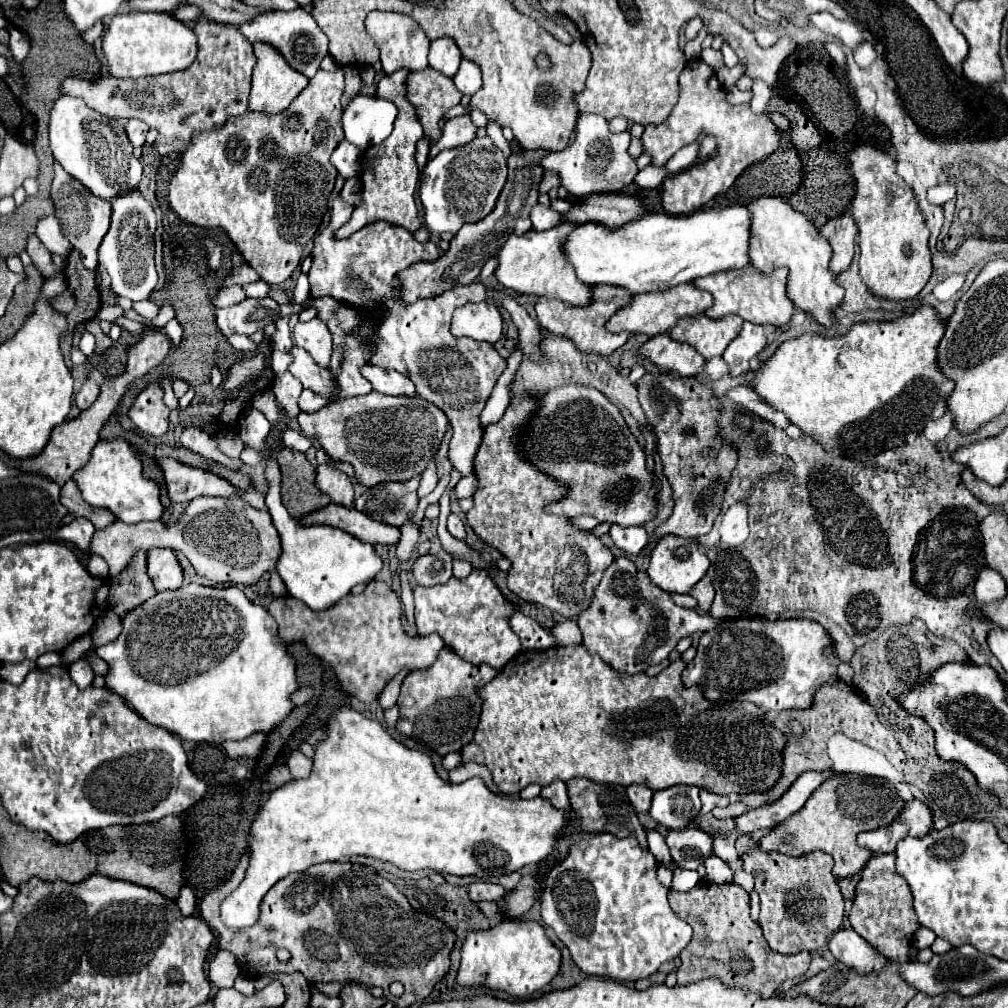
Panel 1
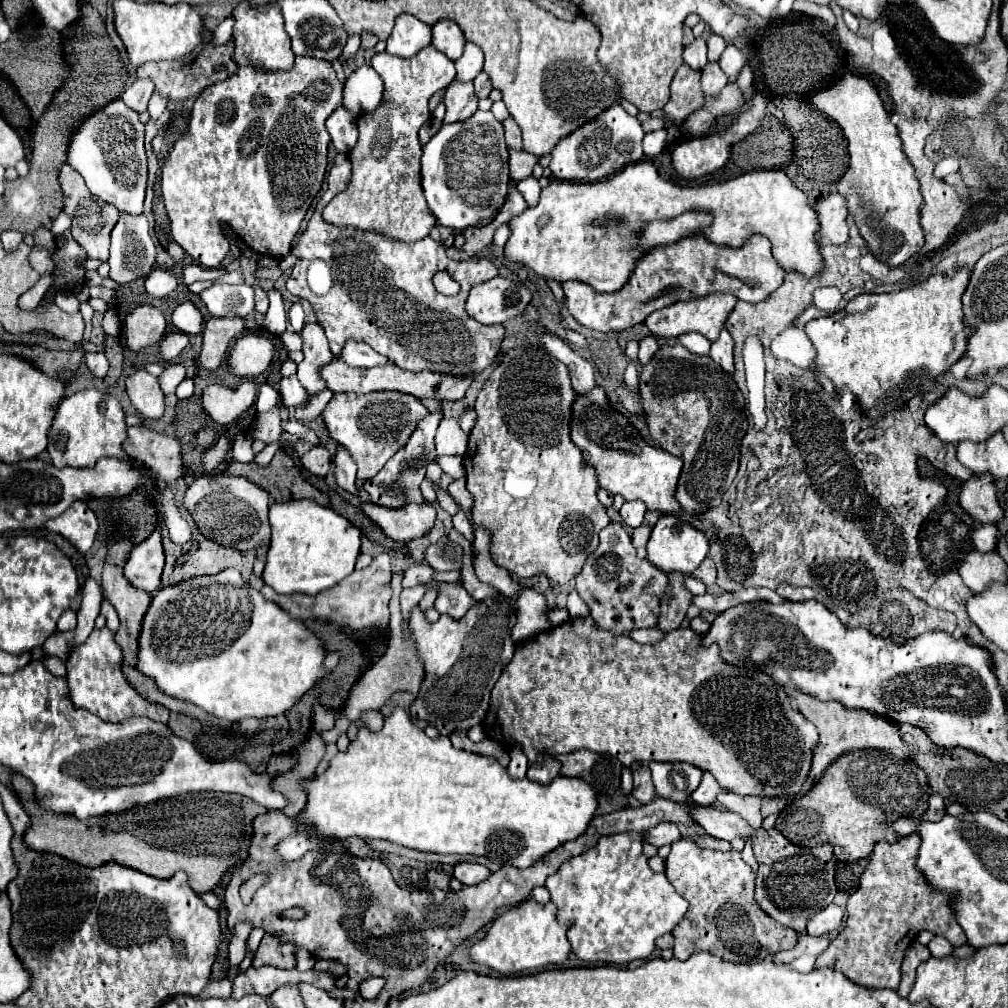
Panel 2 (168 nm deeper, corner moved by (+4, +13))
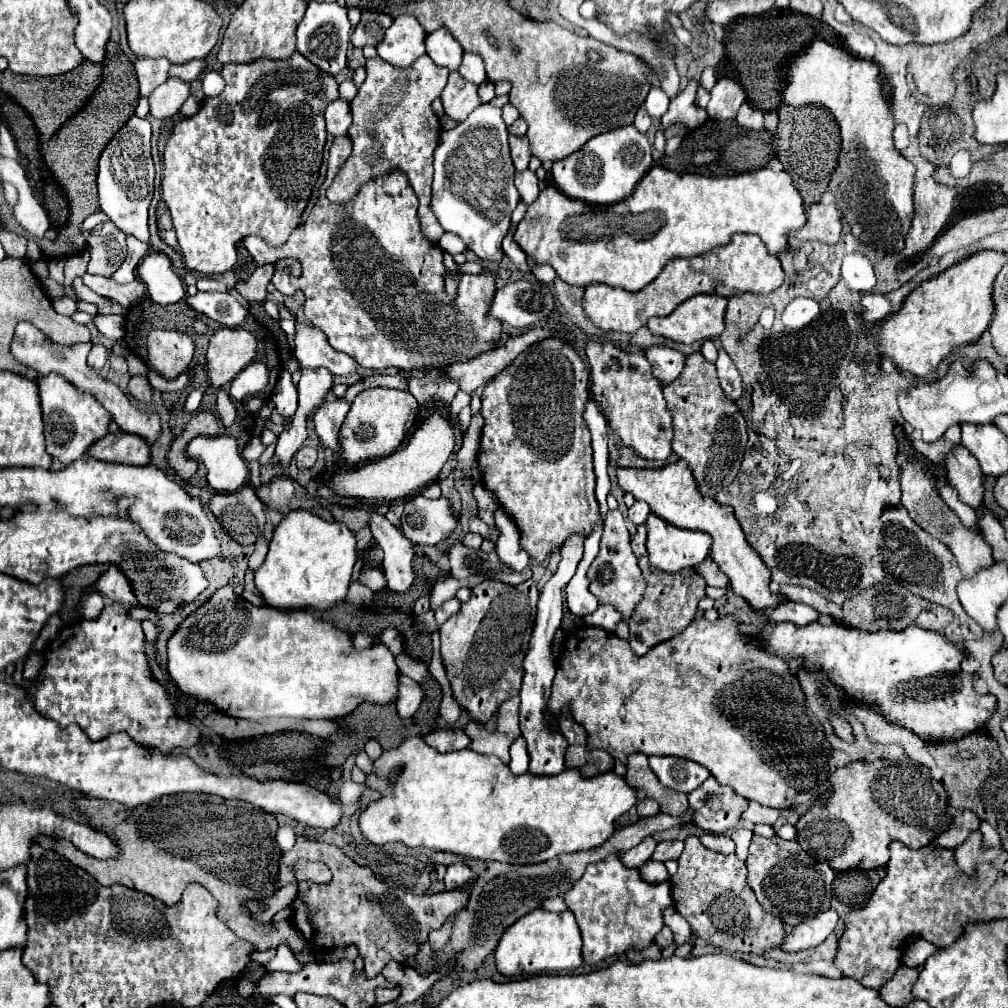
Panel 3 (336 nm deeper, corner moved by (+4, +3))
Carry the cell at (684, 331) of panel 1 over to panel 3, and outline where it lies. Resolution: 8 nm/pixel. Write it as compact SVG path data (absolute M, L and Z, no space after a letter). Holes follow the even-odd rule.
M696 295L696 297L690 297L686 303L678 305L670 315L660 317L660 319L650 319L650 323L646 327L652 331L652 335L660 335L660 337L672 339L676 343L694 343L694 341L716 339L726 327L724 325L726 305L728 305L728 301L718 295Z

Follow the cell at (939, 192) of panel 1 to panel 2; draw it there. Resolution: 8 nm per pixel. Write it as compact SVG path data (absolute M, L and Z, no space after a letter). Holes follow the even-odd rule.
M950 155L950 157L944 157L944 159L936 165L934 175L942 179L942 177L946 177L946 175L950 175L950 173L956 173L958 169L960 169L960 159L954 157L954 155Z

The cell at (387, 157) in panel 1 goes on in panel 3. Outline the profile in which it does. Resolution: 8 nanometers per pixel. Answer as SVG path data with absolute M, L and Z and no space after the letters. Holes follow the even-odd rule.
M428 55L416 59L410 67L400 69L386 63L380 57L366 61L366 81L358 89L358 95L350 103L352 111L352 155L340 169L338 177L328 189L330 203L350 203L360 189L378 177L386 177L394 171L406 175L418 197L418 219L420 231L430 243L438 243L444 235L442 227L430 211L430 185L432 185L432 153L440 135L440 121L432 111L432 101L438 99L448 83L446 67L438 67Z

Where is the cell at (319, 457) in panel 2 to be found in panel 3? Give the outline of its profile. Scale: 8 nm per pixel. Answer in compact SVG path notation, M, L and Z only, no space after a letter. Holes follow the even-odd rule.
M302 447L296 455L296 465L298 465L298 469L312 469L316 465L316 459L318 459L316 449Z

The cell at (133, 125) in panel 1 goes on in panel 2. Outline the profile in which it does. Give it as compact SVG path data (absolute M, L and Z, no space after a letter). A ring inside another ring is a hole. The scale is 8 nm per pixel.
M136 79L136 81L122 93L122 99L124 99L124 103L126 103L130 109L142 113L142 111L146 109L146 105L148 105L152 93L154 93L154 81L150 81L150 79Z

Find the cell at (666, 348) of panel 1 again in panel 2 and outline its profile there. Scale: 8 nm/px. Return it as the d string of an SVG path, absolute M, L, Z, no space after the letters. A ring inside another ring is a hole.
M686 333L686 335L682 335L682 337L678 337L680 339L680 343L688 349L688 351L692 351L692 353L696 353L696 355L708 355L708 351L710 351L710 341L706 339L706 337L702 337L700 333Z

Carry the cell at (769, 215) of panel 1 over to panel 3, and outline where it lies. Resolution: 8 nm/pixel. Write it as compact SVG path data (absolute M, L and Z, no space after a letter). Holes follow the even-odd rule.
M652 167L634 193L614 205L590 205L578 199L566 197L556 187L546 187L534 205L528 207L526 217L514 231L514 241L536 265L552 265L558 277L568 285L586 287L592 283L604 283L630 293L646 287L672 257L696 257L706 255L716 247L728 245L734 233L756 233L774 257L780 257L790 249L790 233L806 225L806 211L802 197L792 185L792 177L786 171L774 171L770 167L732 175L732 177L704 177L698 173L676 175L664 167Z

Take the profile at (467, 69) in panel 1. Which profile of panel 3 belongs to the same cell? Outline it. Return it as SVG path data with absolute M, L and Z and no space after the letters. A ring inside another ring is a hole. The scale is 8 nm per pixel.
M464 53L464 61L462 61L458 73L460 73L466 81L476 83L476 85L480 85L482 81L486 81L484 61L482 61L482 57L478 57L478 55L474 55L474 53Z

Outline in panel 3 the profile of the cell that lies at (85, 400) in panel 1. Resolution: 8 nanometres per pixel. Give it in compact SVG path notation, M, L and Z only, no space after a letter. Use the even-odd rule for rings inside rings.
M94 345L92 351L90 351L90 355L88 355L88 365L90 365L94 371L98 371L98 369L104 365L106 357L108 357L106 347L102 347L102 345Z

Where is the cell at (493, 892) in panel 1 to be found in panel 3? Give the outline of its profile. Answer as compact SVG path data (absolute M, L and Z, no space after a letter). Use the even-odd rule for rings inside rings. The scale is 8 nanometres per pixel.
M454 863L454 865L448 865L448 871L446 871L446 889L462 889L462 887L470 887L470 883L474 883L474 879L478 879L472 869L464 863Z

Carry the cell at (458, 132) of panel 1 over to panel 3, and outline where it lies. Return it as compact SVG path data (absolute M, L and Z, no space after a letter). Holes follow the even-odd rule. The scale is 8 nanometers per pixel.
M458 71L450 73L448 85L440 99L444 103L444 113L456 123L462 123L482 103L478 97L478 85L462 79Z

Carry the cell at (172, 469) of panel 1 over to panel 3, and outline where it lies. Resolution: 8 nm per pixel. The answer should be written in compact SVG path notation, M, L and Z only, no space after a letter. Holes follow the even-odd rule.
M110 433L102 443L94 443L94 451L90 451L92 457L100 461L112 461L112 463L126 463L126 465L146 465L152 461L150 445L146 439L134 433Z

